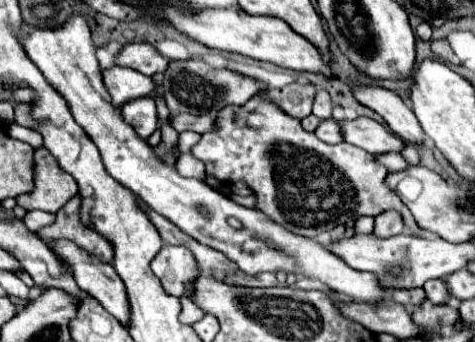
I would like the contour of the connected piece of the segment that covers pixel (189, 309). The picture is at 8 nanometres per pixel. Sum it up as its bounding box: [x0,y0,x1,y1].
[180,298,204,324]

